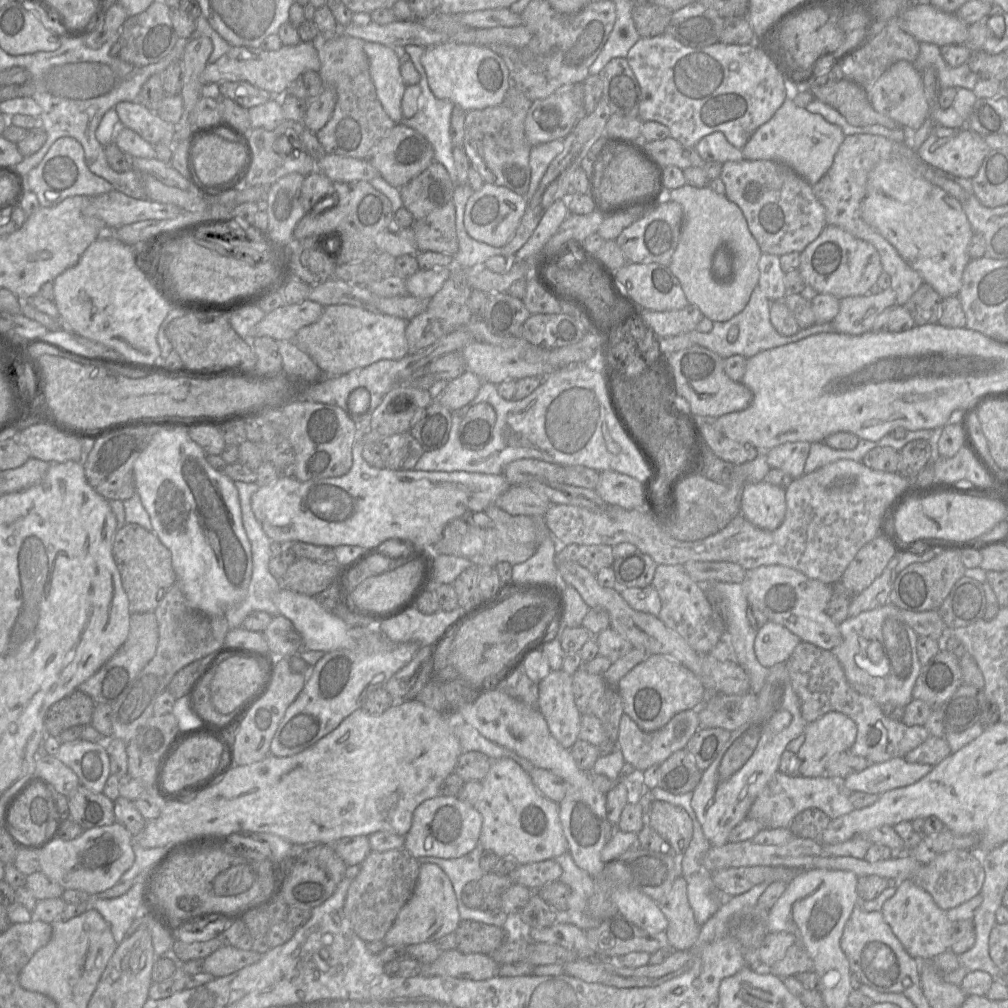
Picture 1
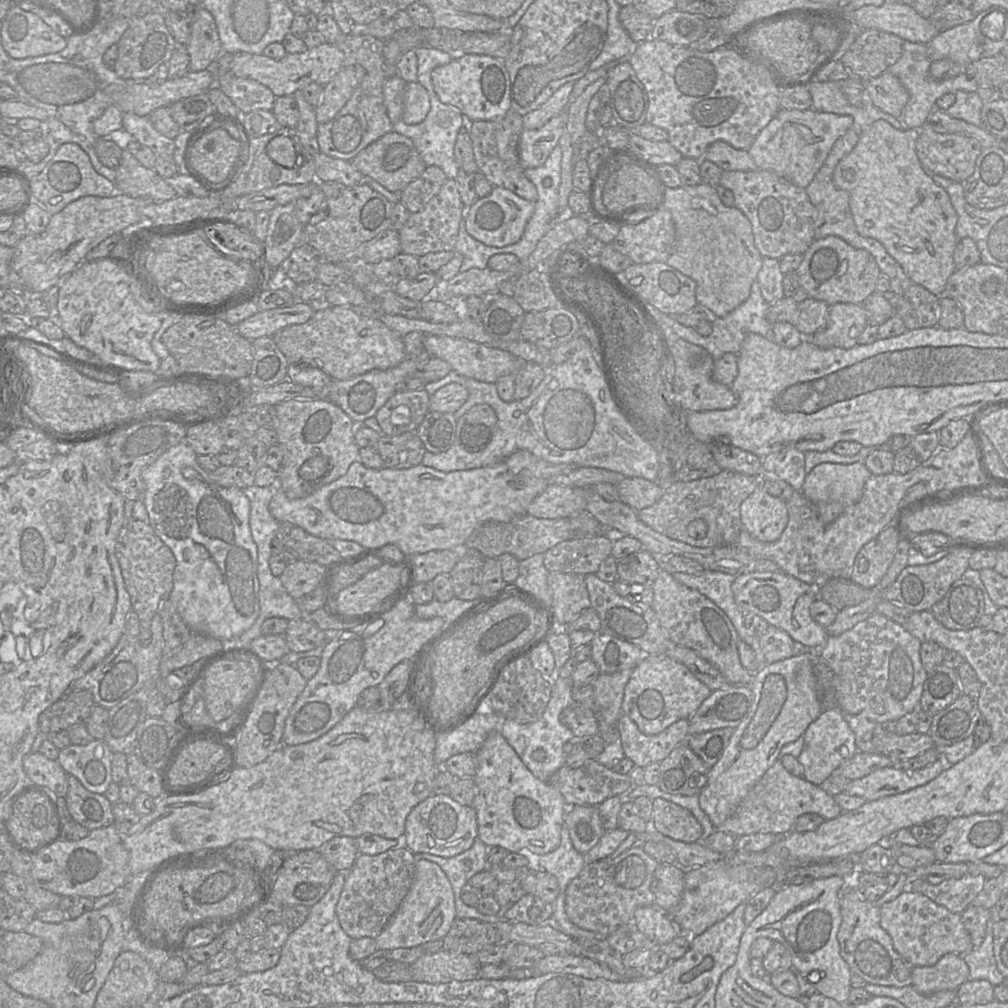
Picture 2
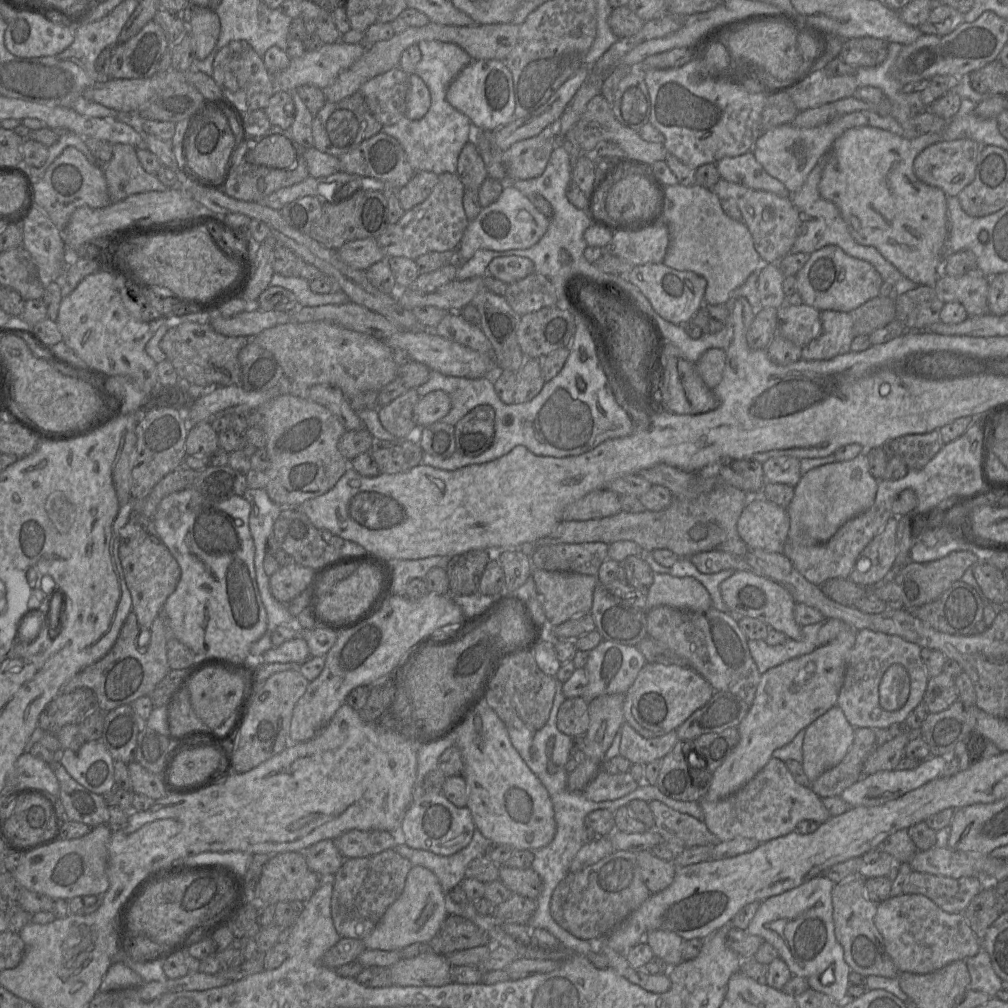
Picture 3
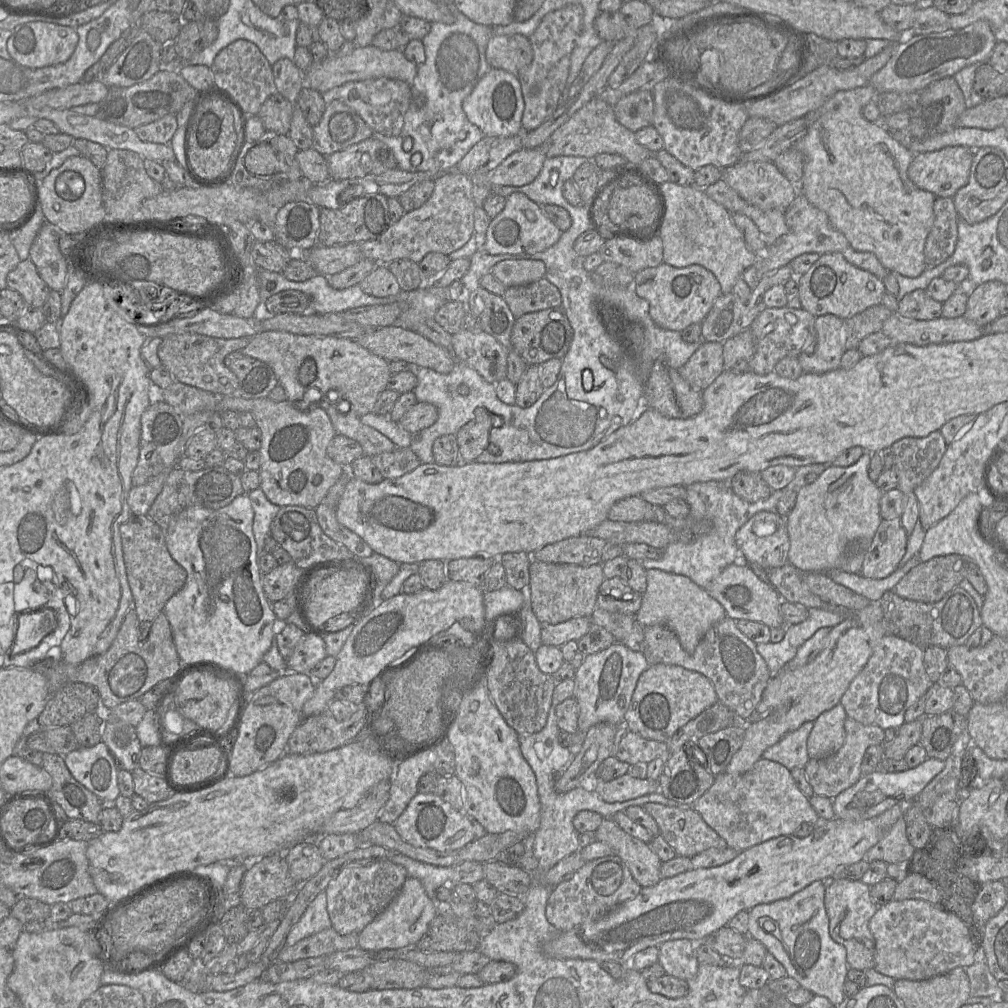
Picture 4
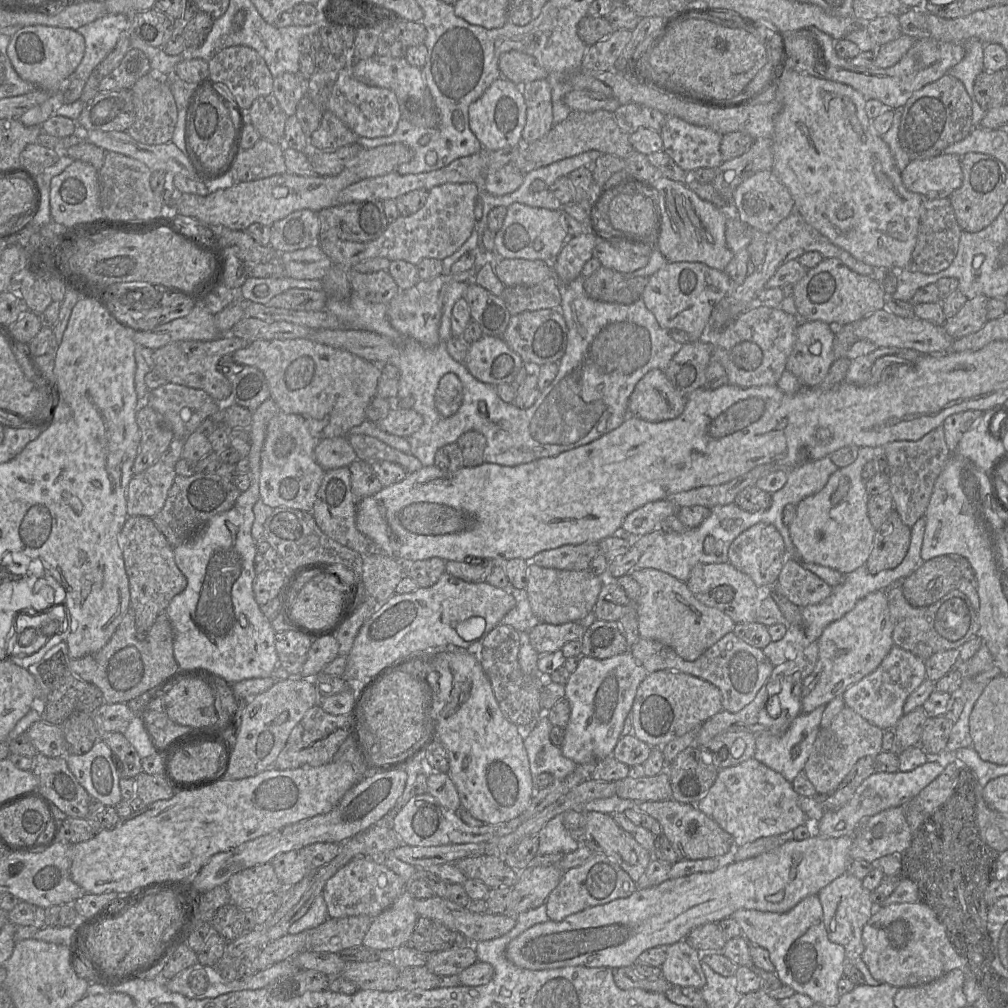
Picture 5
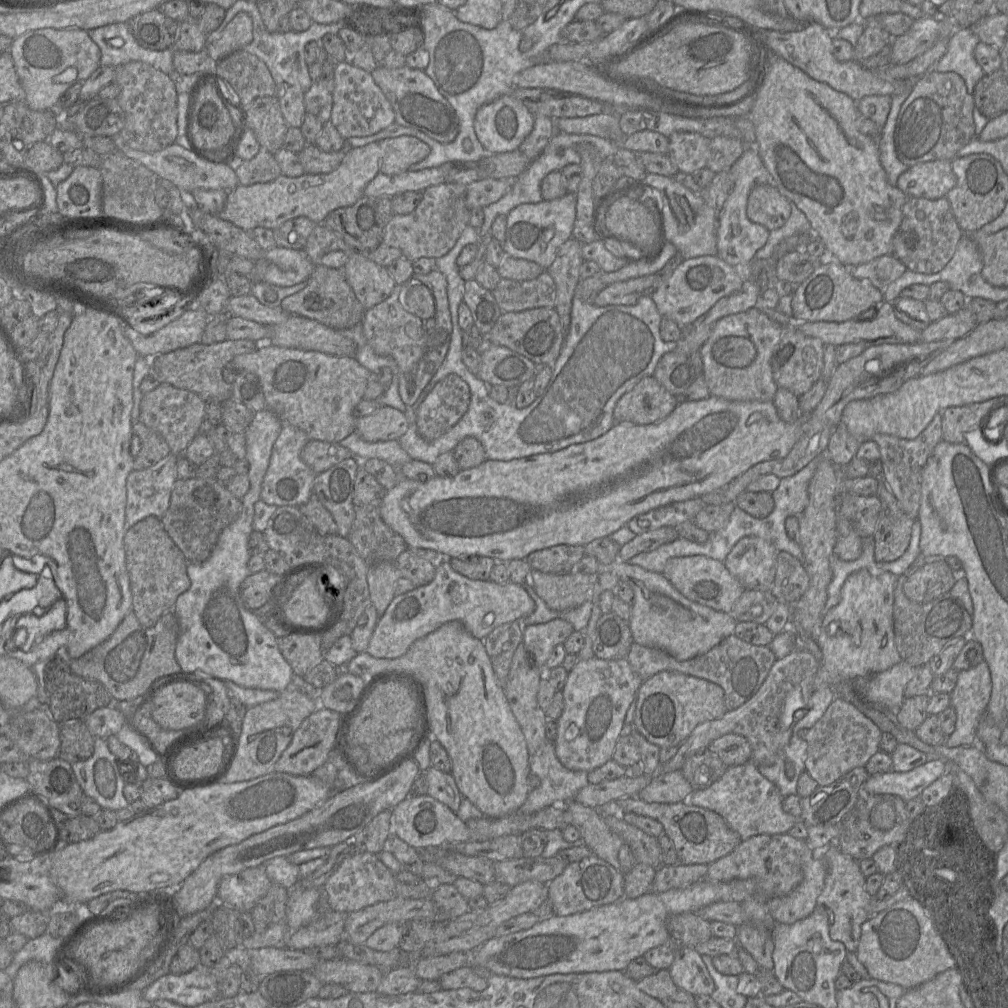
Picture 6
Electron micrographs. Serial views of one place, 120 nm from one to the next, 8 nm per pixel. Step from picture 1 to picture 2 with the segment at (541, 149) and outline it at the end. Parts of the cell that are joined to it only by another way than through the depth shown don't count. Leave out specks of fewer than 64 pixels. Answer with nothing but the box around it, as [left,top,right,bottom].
[501,144,575,259]

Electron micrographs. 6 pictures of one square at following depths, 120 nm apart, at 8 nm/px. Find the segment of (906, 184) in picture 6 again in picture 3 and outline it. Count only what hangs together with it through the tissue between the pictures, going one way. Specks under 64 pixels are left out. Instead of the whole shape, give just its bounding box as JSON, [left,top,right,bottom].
[914,138,982,197]

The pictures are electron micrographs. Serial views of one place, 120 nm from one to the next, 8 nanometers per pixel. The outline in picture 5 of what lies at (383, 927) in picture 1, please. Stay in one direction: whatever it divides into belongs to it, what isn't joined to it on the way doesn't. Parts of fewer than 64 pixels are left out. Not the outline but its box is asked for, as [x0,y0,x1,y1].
[323,856,406,918]

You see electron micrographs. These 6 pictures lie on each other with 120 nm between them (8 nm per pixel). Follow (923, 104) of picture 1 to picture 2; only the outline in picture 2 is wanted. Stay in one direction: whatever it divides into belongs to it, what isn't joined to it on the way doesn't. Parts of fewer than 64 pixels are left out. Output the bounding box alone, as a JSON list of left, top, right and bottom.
[865,72,909,124]

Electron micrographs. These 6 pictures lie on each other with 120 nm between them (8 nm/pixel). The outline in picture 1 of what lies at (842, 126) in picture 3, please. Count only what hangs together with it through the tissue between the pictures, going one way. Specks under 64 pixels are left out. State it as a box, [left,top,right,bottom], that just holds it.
[741,97,844,185]

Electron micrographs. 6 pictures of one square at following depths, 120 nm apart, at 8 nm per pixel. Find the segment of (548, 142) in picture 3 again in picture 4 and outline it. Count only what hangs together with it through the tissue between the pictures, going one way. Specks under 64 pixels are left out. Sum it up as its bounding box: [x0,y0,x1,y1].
[491,148,546,186]

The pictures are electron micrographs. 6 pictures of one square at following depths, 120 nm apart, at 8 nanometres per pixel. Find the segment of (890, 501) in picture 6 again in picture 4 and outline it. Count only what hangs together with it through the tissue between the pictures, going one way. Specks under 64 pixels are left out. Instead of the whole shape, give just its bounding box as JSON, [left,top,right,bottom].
[860,518,908,579]

